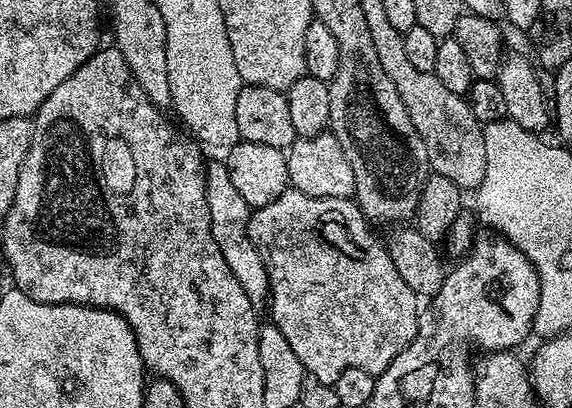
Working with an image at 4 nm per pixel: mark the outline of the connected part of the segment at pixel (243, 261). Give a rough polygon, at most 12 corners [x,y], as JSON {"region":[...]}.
{"region":[[227,162],[204,169],[214,241],[257,309],[269,302],[268,268],[250,241],[253,208]]}

